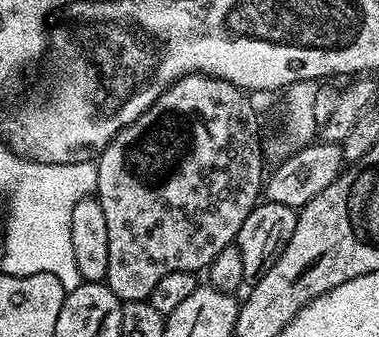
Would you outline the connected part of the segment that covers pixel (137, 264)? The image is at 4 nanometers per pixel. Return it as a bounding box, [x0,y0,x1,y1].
[96,74,264,302]

